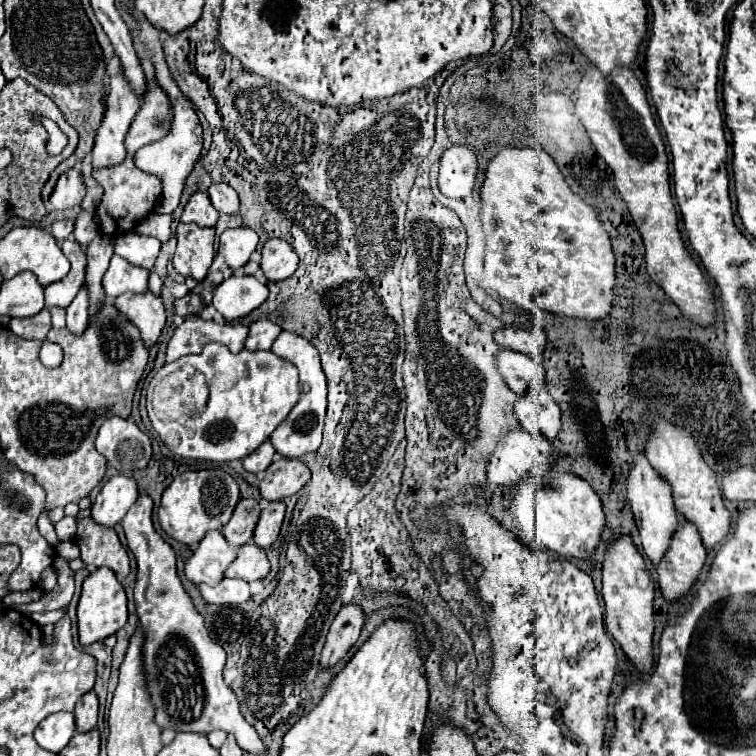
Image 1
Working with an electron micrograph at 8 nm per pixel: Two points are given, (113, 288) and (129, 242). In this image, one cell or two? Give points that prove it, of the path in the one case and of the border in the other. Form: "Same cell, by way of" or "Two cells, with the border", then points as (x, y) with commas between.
Two cells, with the border (114, 255), (123, 257), (125, 260), (127, 260), (127, 262), (129, 262), (129, 264), (138, 267), (144, 267), (150, 271)

